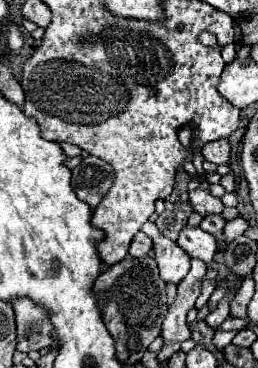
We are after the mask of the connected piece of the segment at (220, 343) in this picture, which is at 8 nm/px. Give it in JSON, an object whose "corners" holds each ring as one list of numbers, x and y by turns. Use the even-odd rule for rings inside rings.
{"corners":[[216,331,216,333,214,333,212,343,216,345,216,349,218,349,218,351,222,351,222,349,224,349,232,339,234,339,234,335,236,335,234,331]]}

